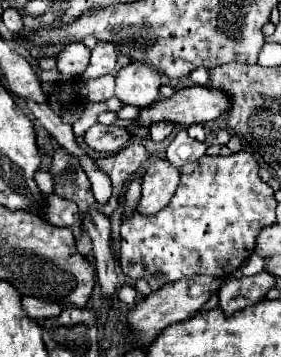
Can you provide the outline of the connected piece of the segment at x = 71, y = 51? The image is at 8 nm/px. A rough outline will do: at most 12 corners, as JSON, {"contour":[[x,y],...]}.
{"contour":[[83,42],[67,44],[57,54],[63,76],[79,76],[89,64]]}

